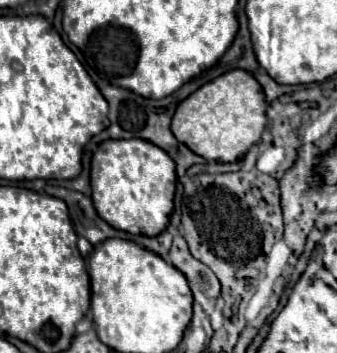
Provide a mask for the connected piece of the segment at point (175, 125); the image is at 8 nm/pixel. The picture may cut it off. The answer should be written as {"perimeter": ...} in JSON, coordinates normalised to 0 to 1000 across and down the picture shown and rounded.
{"perimeter":[[[691,195],[608,235],[543,280],[513,326],[507,371],[573,433],[638,456],[703,456],[745,411],[774,394],[792,354],[792,286],[774,241],[739,201]]]}

